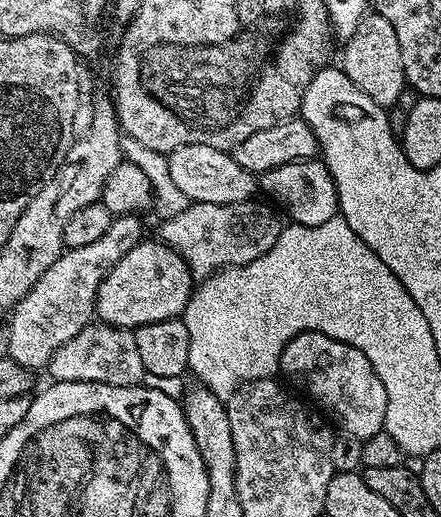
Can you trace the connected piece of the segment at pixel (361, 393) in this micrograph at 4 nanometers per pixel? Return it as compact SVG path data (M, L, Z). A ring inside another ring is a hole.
M304 331L300 335L296 335L284 347L280 369L283 374L286 372L287 379L285 378L285 380L291 386L299 385L307 393L305 396L341 432L352 435L361 441L366 441L372 435L385 430L386 412L388 411L388 391L384 391L384 383L380 383L380 375L376 375L372 363L368 363L368 358L365 357L364 351L356 351L356 347L348 347L348 343L340 343L340 339L332 339L323 333L307 333Z

